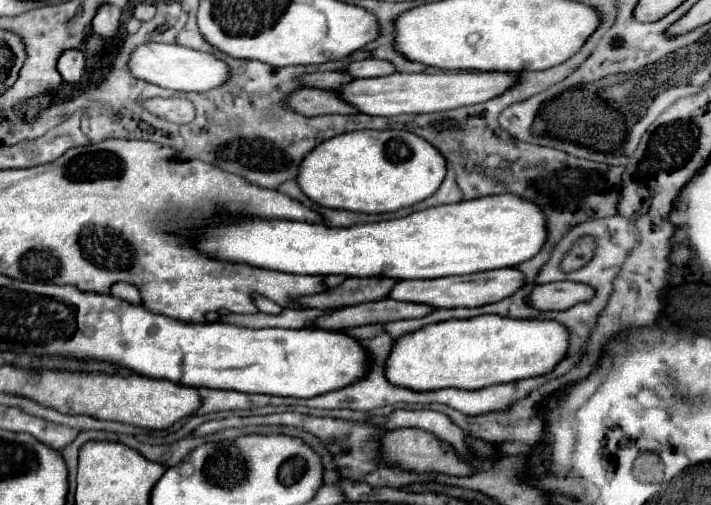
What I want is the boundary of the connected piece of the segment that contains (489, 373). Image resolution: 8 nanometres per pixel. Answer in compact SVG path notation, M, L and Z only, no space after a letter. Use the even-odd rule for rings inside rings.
M484 314L468 320L430 324L398 338L386 362L386 378L396 386L418 392L438 388L480 390L494 384L544 376L566 354L568 330L556 320L518 320Z

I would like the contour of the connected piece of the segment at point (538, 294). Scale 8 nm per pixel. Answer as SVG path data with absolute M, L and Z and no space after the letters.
M550 282L536 286L528 300L538 310L568 310L584 300L592 300L592 296L594 292L588 284Z

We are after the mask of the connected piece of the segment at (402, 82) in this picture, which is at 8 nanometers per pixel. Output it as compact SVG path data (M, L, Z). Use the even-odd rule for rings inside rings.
M440 71L436 73L390 74L384 78L352 80L340 90L340 96L352 106L370 116L396 116L396 114L430 114L446 112L468 104L482 104L506 92L516 84L514 72Z

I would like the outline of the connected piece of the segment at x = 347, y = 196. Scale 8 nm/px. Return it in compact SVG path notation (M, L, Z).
M360 130L340 134L314 148L300 164L298 184L320 206L382 214L432 196L446 176L446 160L424 138L406 130Z

